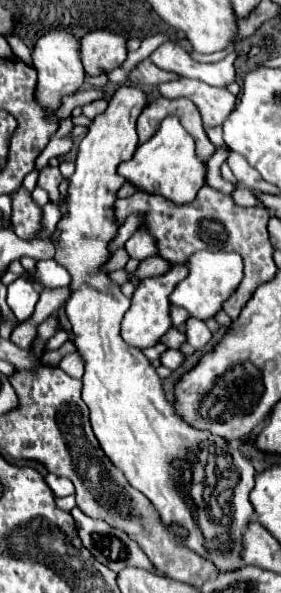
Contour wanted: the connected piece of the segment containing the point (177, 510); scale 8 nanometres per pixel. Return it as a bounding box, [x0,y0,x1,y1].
[51,85,255,571]

